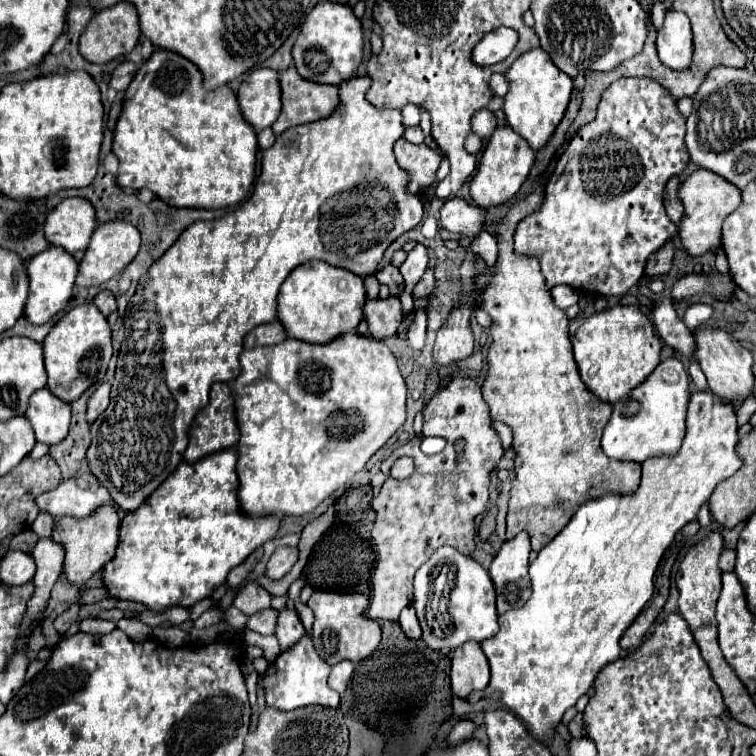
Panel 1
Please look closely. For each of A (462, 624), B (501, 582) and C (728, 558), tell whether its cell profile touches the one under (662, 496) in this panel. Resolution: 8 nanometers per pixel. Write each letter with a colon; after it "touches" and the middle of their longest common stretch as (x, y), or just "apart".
A: touches (493, 635)
B: touches (527, 599)
C: apart

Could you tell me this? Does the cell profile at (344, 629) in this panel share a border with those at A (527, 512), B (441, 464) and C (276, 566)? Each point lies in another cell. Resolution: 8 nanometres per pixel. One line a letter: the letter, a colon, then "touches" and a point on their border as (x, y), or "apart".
A: apart
B: touches (366, 610)
C: apart

